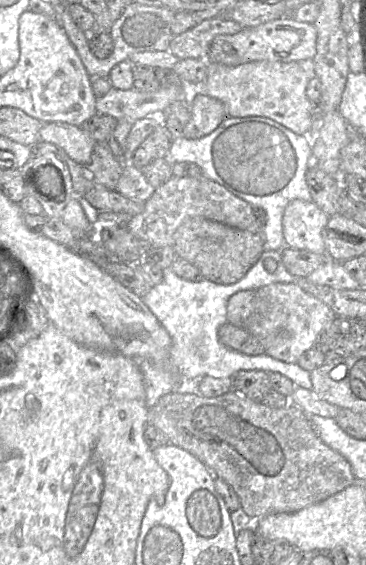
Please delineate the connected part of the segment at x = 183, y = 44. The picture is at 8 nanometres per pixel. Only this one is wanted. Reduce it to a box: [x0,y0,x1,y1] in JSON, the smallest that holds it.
[169,18,243,60]

